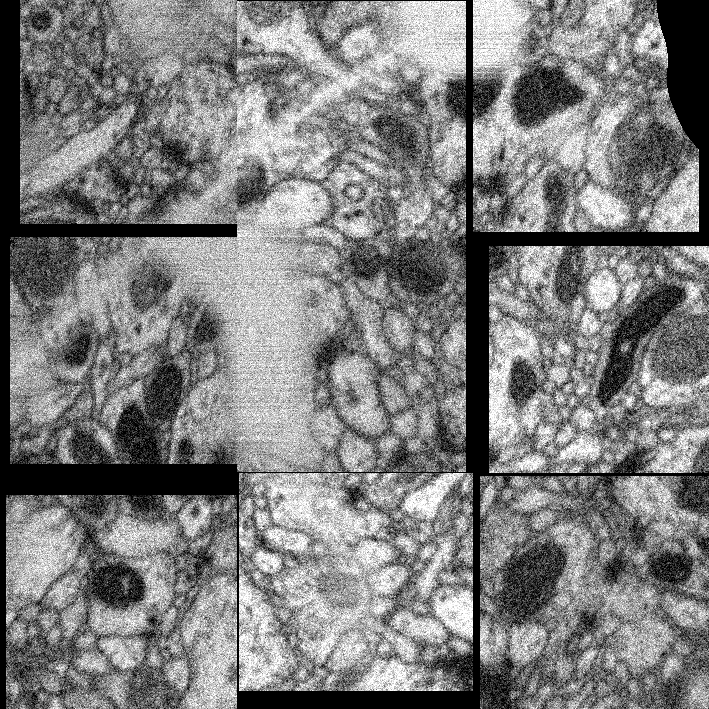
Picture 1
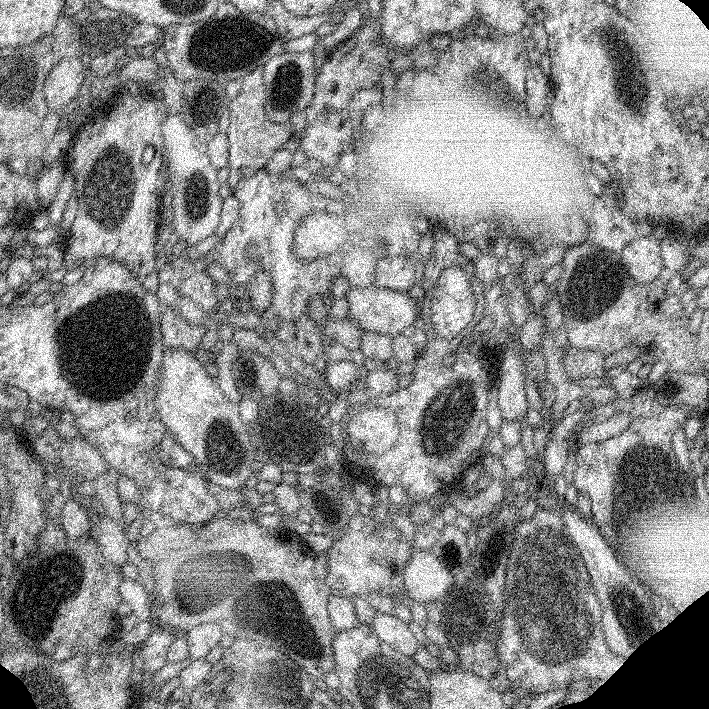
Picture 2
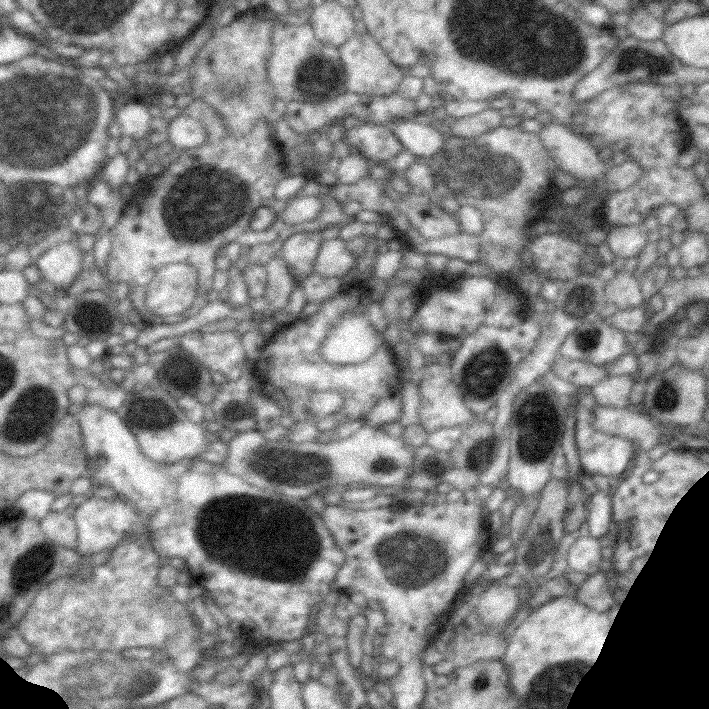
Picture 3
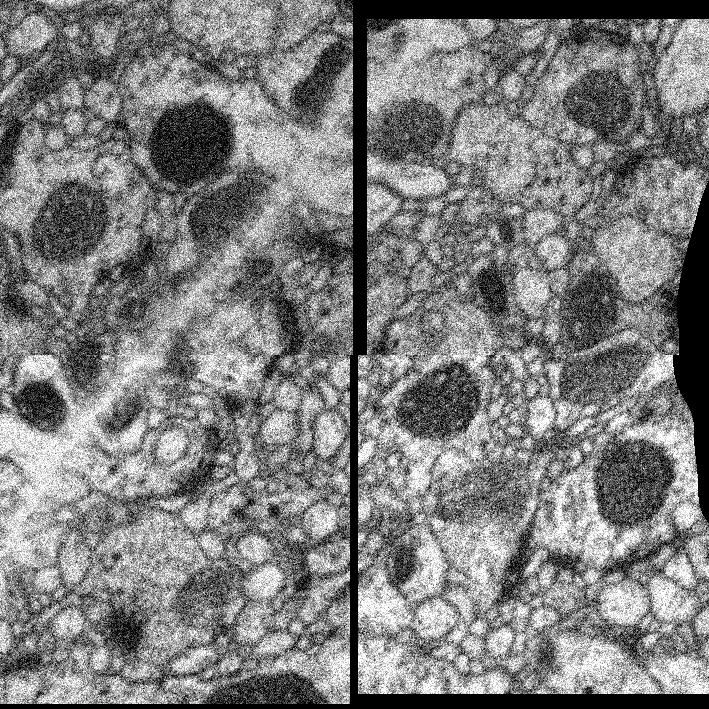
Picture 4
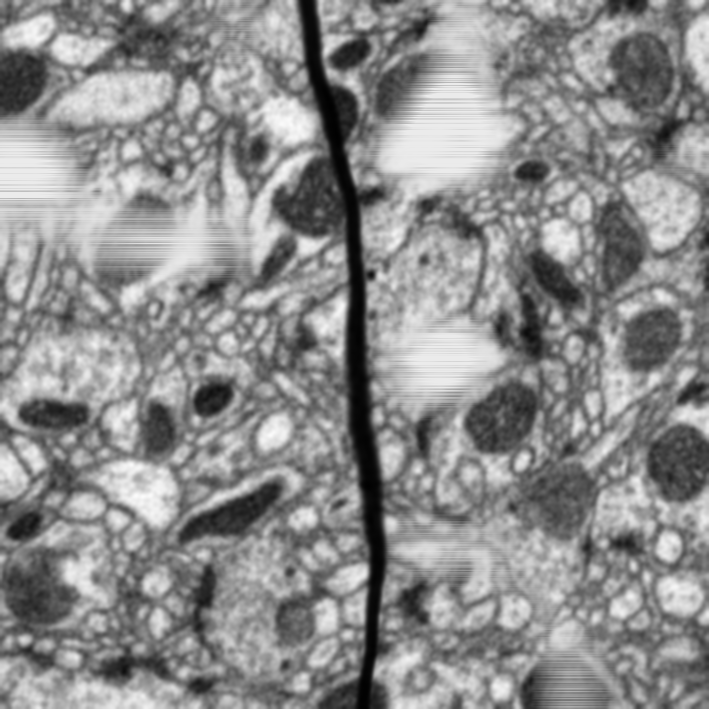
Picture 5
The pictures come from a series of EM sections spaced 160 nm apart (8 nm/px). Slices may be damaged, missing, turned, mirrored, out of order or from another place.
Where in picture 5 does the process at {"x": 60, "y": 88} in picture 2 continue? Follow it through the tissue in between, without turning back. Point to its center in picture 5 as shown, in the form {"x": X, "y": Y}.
{"x": 25, "y": 244}

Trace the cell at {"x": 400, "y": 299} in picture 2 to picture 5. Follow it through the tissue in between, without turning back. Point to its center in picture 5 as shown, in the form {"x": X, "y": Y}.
{"x": 387, "y": 452}

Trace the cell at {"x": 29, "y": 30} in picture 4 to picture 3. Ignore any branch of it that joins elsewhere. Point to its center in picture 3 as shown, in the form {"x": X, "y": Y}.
{"x": 325, "y": 703}

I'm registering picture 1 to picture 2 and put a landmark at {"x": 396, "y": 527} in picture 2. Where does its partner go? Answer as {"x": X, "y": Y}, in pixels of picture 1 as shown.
{"x": 545, "y": 301}

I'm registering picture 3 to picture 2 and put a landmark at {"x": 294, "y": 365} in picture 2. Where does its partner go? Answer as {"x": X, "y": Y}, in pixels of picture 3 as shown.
{"x": 226, "y": 358}

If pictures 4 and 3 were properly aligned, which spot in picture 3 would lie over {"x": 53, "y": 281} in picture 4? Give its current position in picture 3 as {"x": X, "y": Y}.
{"x": 469, "y": 529}

